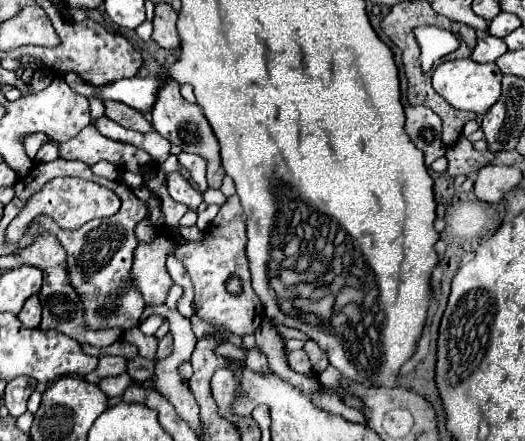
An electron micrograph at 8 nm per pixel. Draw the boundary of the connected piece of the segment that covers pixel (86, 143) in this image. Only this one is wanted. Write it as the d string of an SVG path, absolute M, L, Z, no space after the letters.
M87 126L73 140L59 144L59 158L81 160L89 166L97 164L99 160L107 160L119 166L119 170L127 168L139 174L147 174L153 170L153 160L147 152L131 144L123 144L111 138L105 138L99 134L95 126Z

